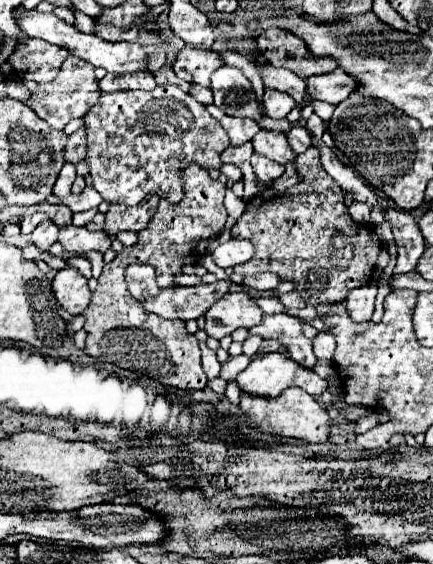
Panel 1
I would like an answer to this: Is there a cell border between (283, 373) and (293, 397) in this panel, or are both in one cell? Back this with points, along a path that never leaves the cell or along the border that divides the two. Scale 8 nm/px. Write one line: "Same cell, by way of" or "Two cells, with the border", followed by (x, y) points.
Two cells, with the border (240, 391), (256, 396), (275, 398), (279, 397), (284, 390), (292, 386), (298, 386), (298, 388), (311, 394), (319, 405), (327, 410)

